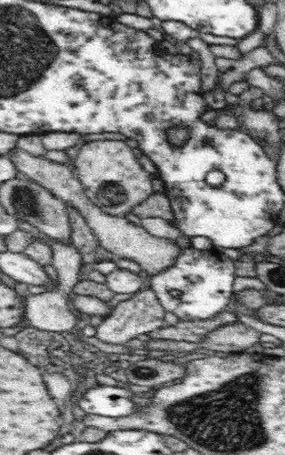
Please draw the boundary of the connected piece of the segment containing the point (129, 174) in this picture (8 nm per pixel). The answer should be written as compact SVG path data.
M96 140L80 146L75 158L77 178L92 203L110 215L126 215L154 191L150 174L140 166L132 148L123 140Z

